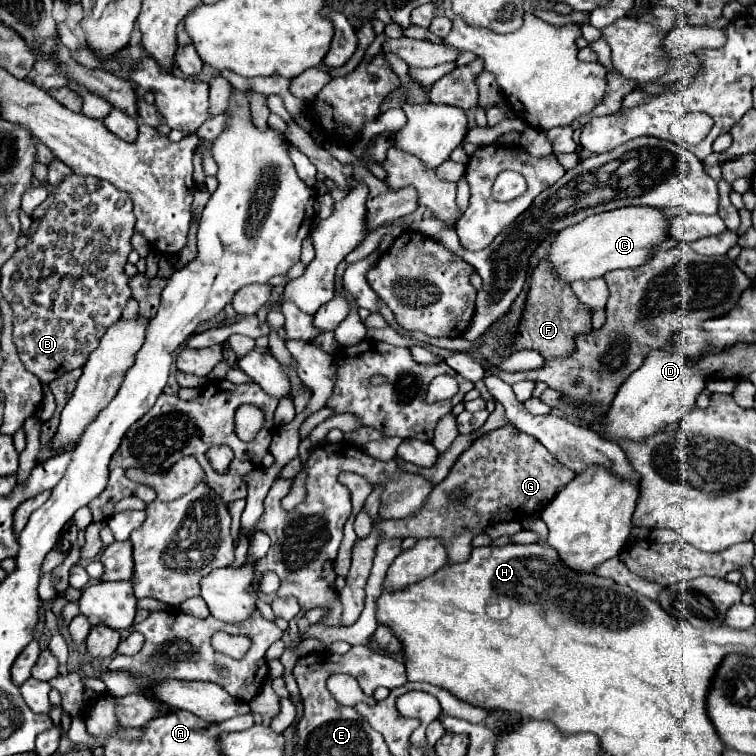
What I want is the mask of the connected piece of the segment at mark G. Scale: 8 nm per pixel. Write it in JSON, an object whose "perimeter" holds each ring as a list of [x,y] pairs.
{"perimeter":[[[505,424],[477,438],[471,448],[457,458],[449,476],[431,490],[417,514],[379,522],[377,530],[381,540],[445,536],[447,562],[465,562],[473,550],[471,540],[481,534],[485,526],[499,520],[523,520],[529,514],[539,512],[559,488],[573,480],[573,476],[575,472],[559,464],[537,438]]]}

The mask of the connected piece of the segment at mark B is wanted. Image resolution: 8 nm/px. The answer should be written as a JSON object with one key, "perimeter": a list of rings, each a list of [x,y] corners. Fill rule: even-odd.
{"perimeter":[[[73,174],[53,188],[53,198],[27,246],[17,250],[1,268],[1,292],[13,308],[17,354],[41,382],[53,382],[61,374],[85,366],[87,356],[99,346],[107,328],[121,318],[121,310],[131,296],[129,278],[123,270],[135,228],[131,198],[106,180]]]}

